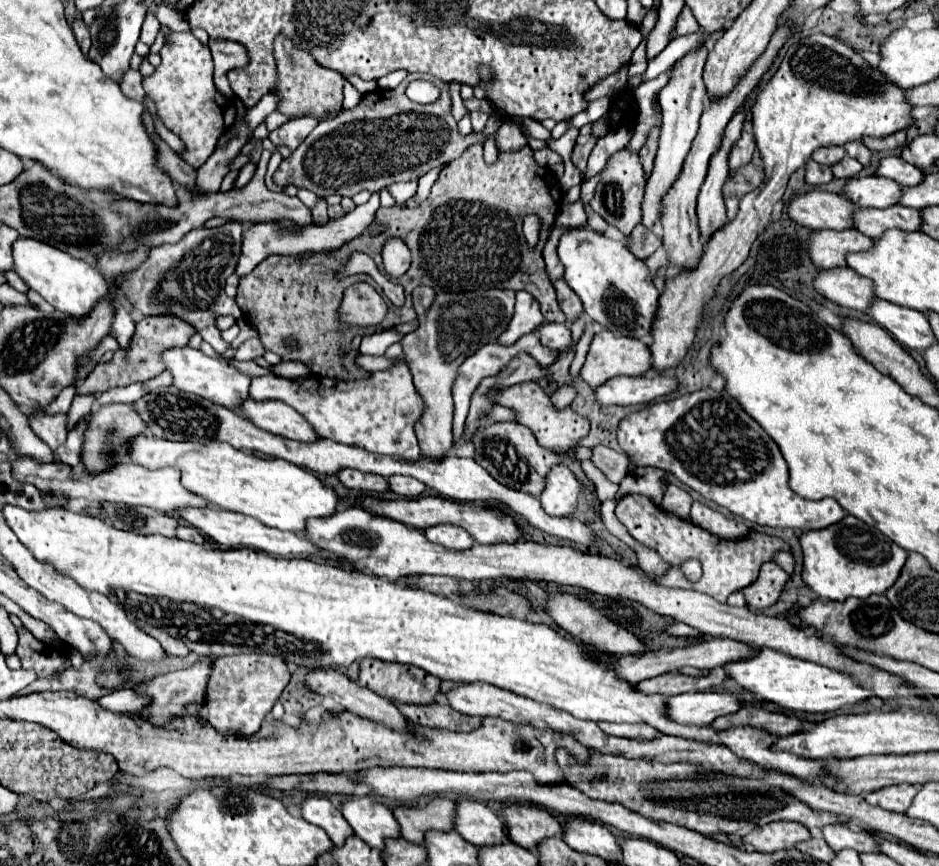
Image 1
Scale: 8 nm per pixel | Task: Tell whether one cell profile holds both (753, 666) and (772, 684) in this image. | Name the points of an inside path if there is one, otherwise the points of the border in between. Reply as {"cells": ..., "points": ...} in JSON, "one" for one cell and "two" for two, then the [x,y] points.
{"cells":"one","points":[[763,676]]}

